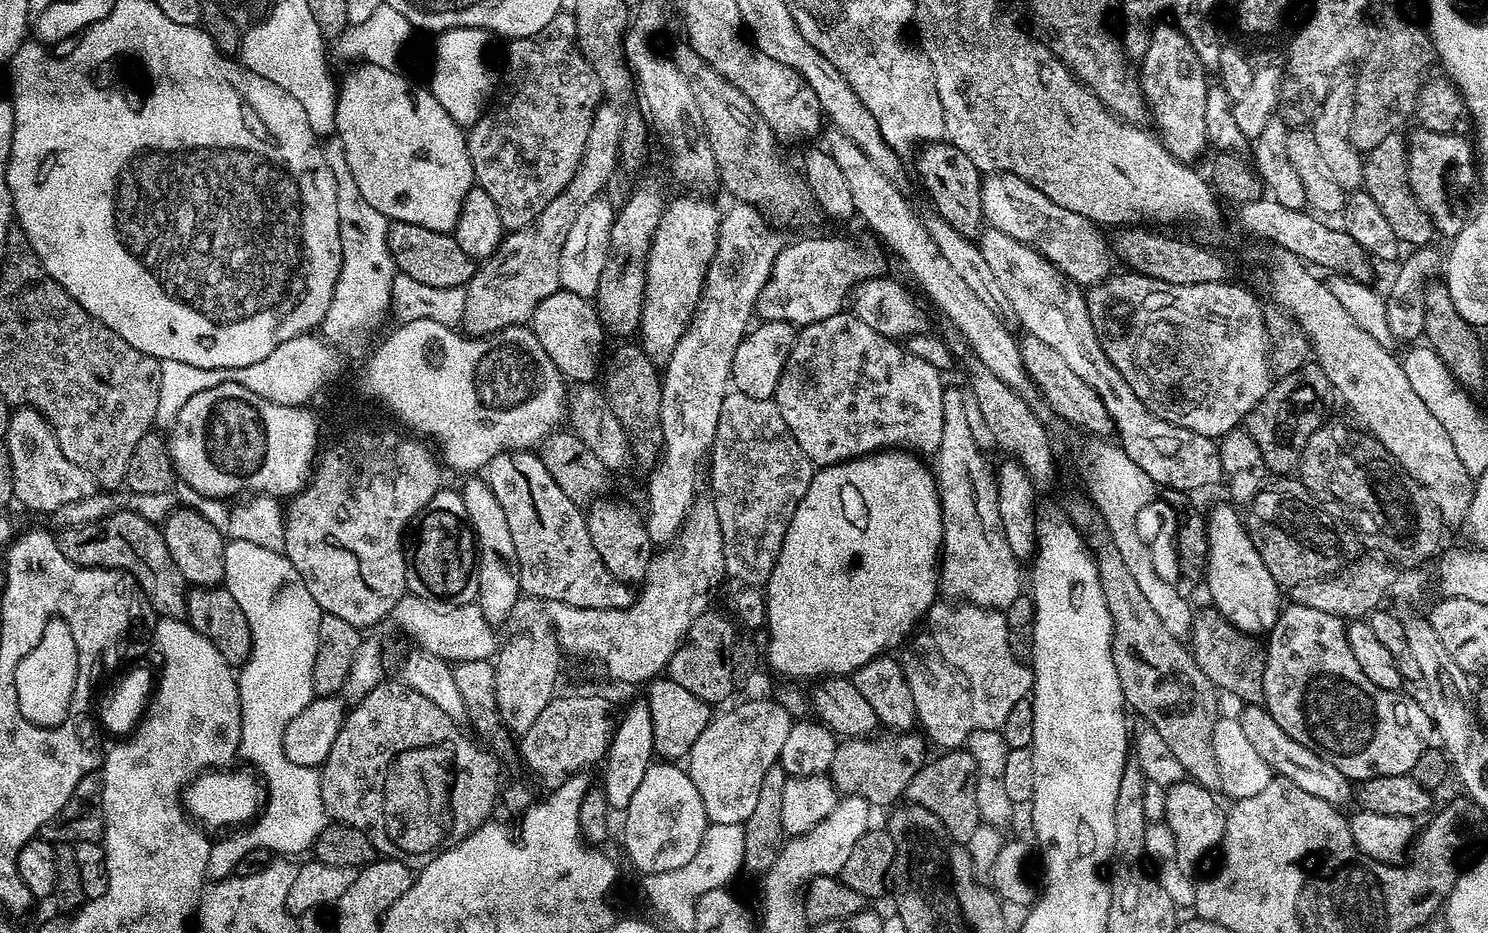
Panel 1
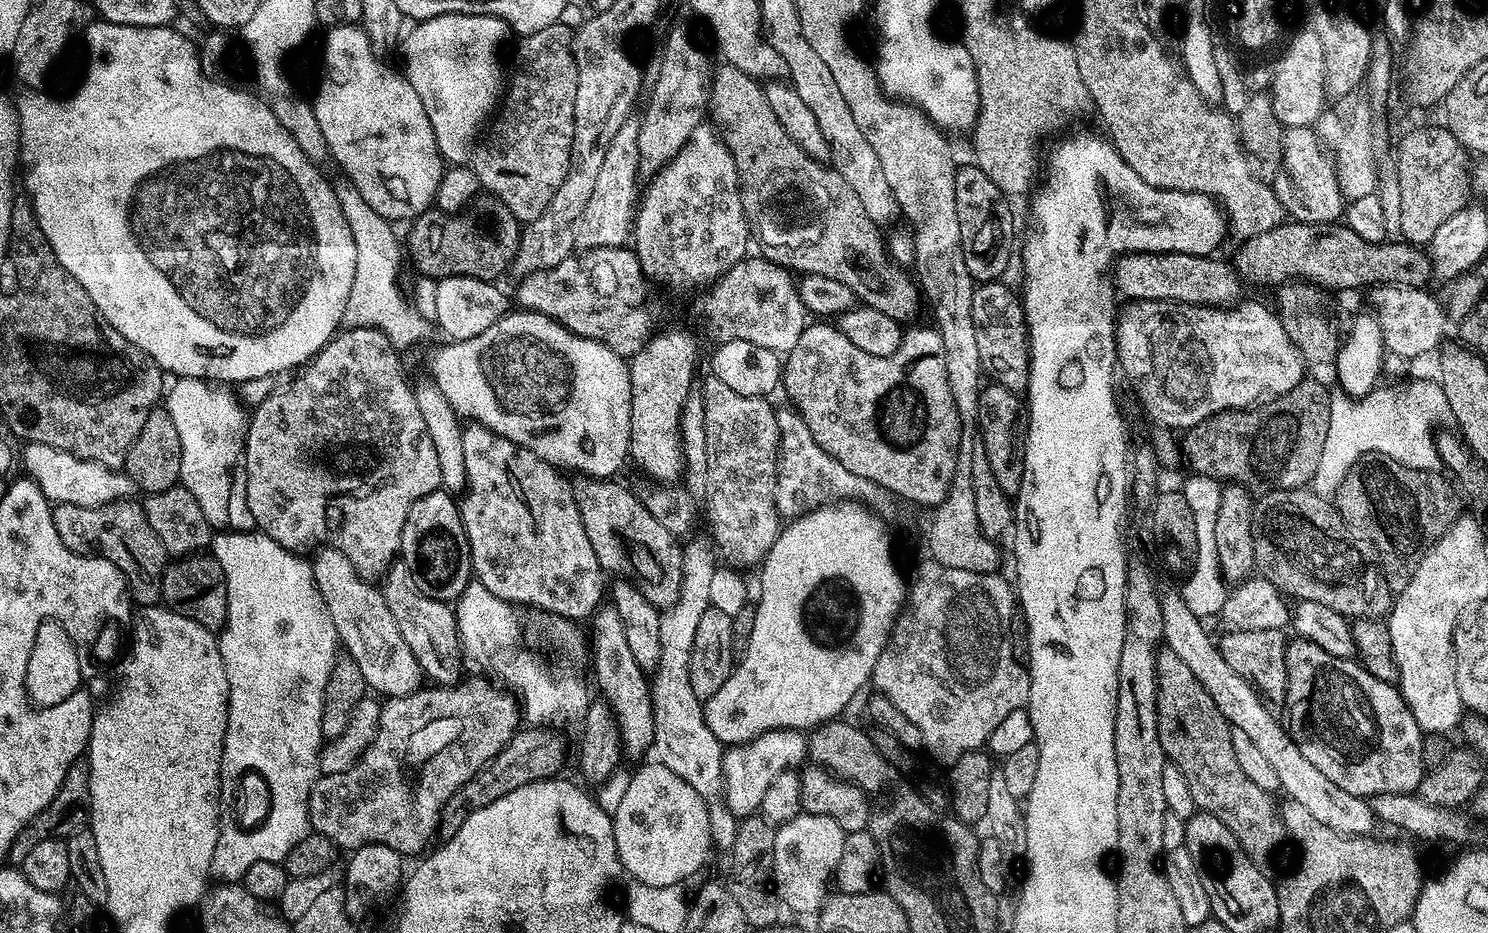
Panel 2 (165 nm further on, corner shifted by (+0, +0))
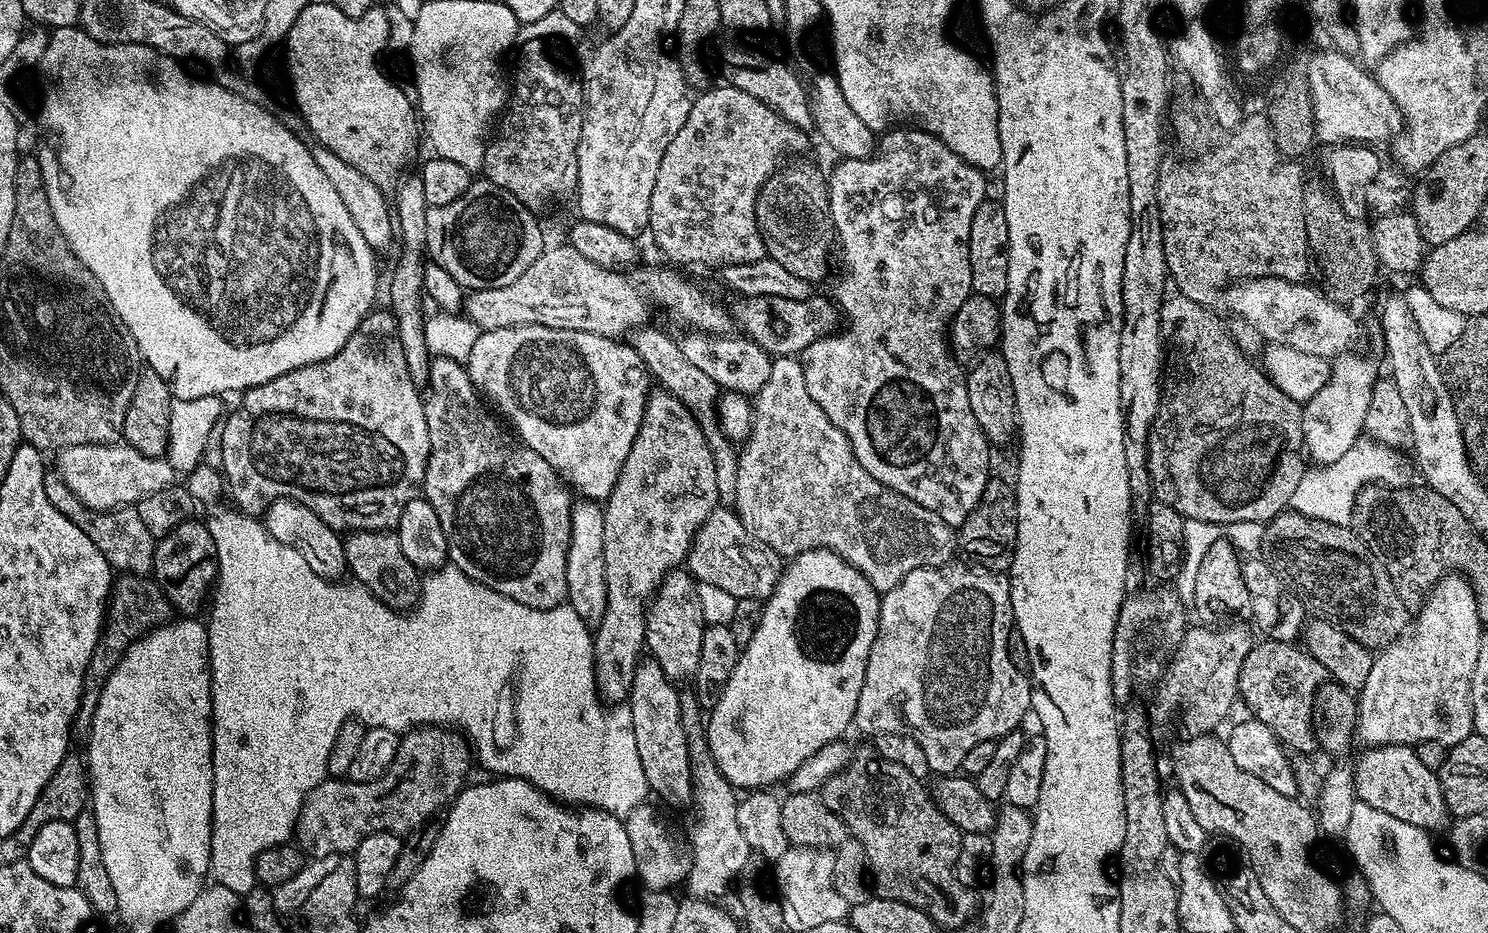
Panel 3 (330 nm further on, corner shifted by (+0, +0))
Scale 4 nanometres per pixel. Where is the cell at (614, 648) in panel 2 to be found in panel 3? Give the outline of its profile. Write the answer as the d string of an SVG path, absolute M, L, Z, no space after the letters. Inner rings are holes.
M580 498L572 505L570 518L570 546L566 554L566 590L568 607L582 618L585 624L599 624L606 614L606 558L602 546L604 510L597 501Z

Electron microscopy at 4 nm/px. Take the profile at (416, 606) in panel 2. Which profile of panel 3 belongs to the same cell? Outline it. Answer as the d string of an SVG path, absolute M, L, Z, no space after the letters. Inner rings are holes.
M362 530L349 532L343 537L347 571L353 572L355 583L365 584L381 602L397 610L408 610L420 598L422 576L418 569L402 554L402 542L395 531L375 532Z

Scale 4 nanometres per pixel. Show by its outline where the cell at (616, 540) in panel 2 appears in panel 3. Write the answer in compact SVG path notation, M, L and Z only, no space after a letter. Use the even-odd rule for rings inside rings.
M687 570L668 572L646 611L648 625L644 631L644 642L647 655L662 666L668 680L691 681L698 670L698 654L702 654L702 634L706 627L696 577Z

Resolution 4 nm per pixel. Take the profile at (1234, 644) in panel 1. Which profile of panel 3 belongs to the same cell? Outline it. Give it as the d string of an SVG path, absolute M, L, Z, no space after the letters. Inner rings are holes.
M1267 638L1253 643L1250 654L1242 662L1242 670L1238 674L1238 696L1249 708L1251 715L1260 720L1278 737L1280 743L1287 746L1293 753L1317 751L1316 725L1314 713L1316 710L1316 692L1325 683L1326 673L1323 666L1308 655L1303 647L1287 640L1276 641Z

